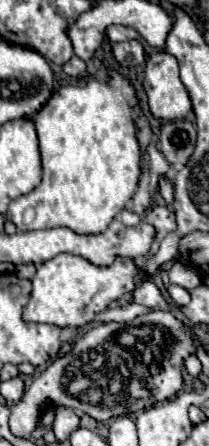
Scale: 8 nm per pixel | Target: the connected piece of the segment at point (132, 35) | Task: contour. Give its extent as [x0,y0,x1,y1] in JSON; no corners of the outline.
[106,26,140,42]

